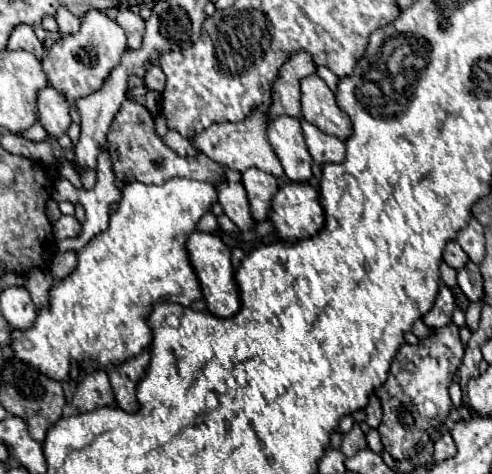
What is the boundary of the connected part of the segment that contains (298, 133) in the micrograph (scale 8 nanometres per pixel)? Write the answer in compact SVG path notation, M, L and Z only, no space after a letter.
M278 116L272 122L272 130L268 130L268 138L292 182L306 182L312 178L312 156L296 118Z

